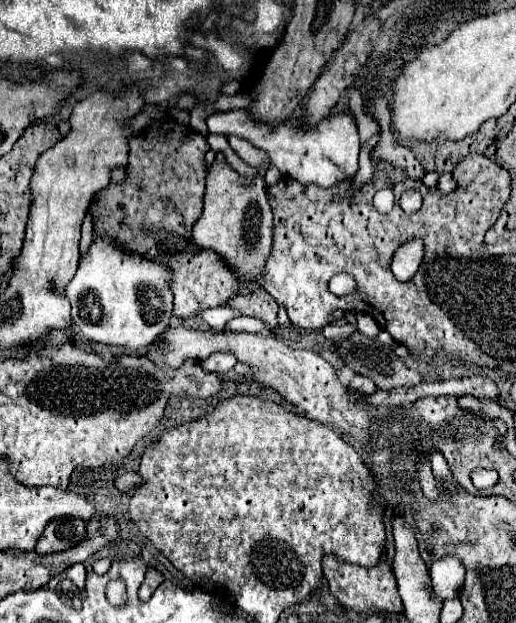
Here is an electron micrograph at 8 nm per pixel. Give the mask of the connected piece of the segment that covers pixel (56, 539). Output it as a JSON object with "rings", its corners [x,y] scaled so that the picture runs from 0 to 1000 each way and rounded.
{"rings":[[[116,830],[93,839],[81,862],[70,872],[74,891],[97,891],[128,884],[167,865],[167,839],[159,833]]]}

